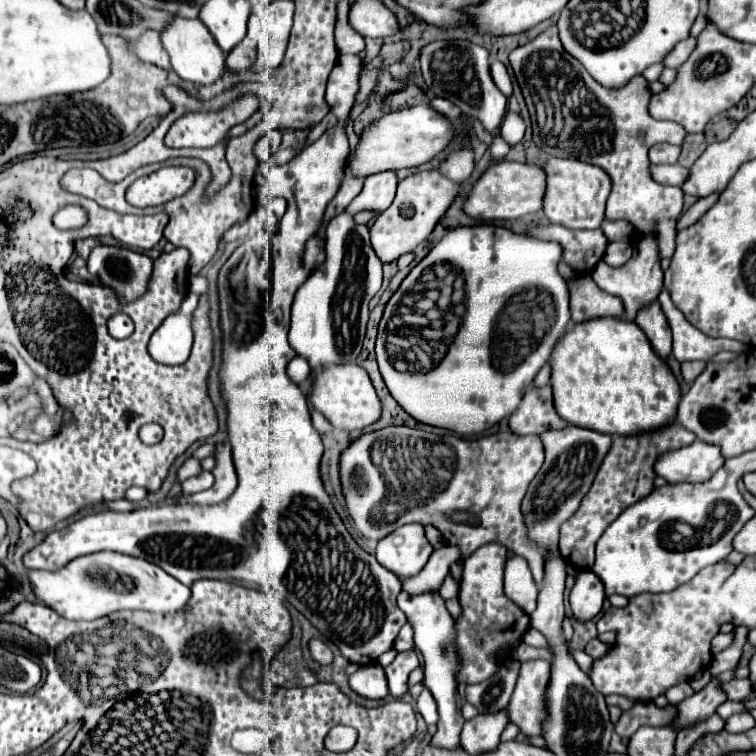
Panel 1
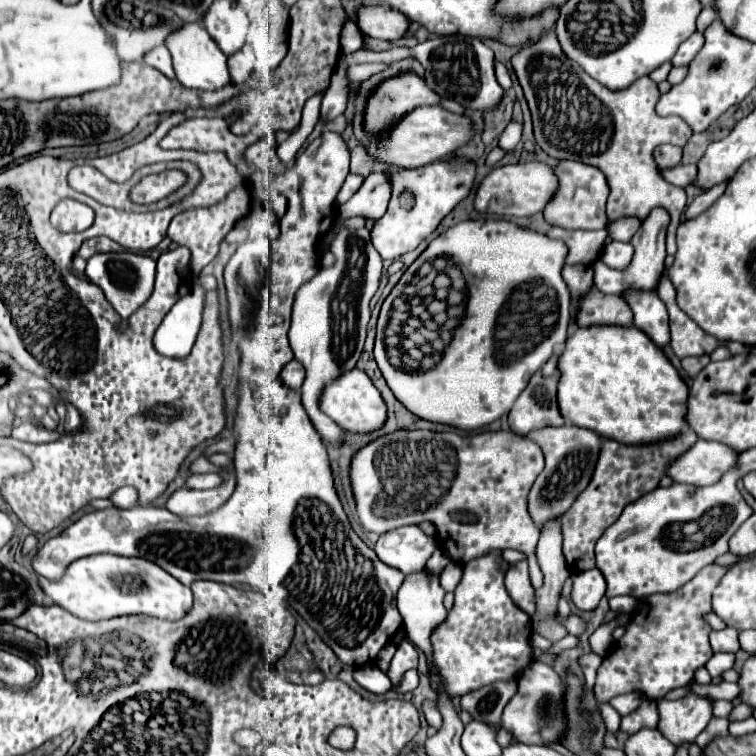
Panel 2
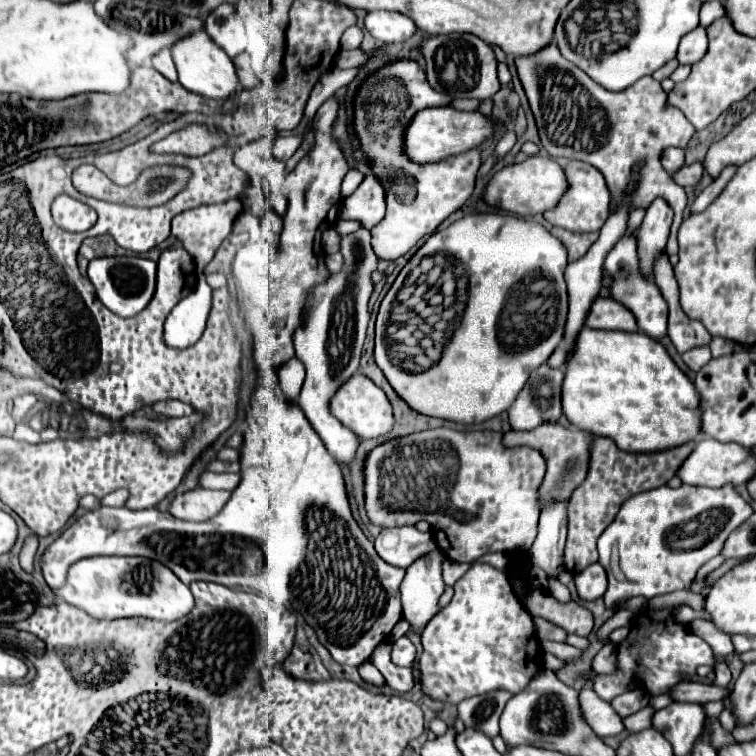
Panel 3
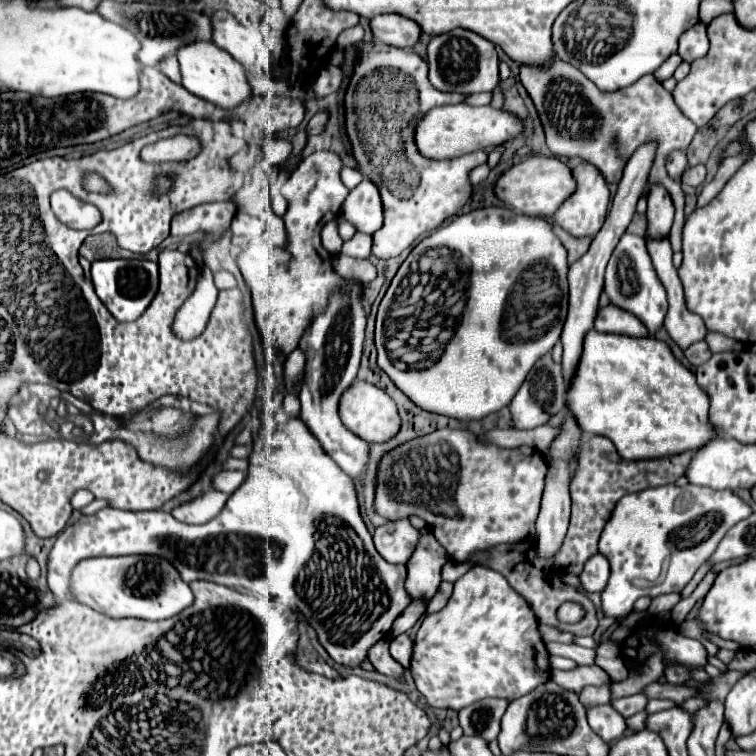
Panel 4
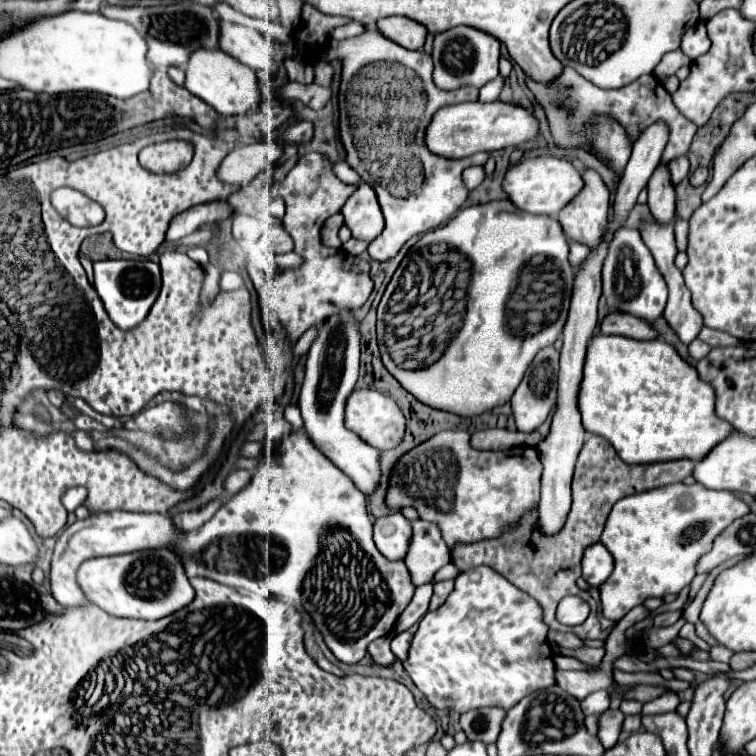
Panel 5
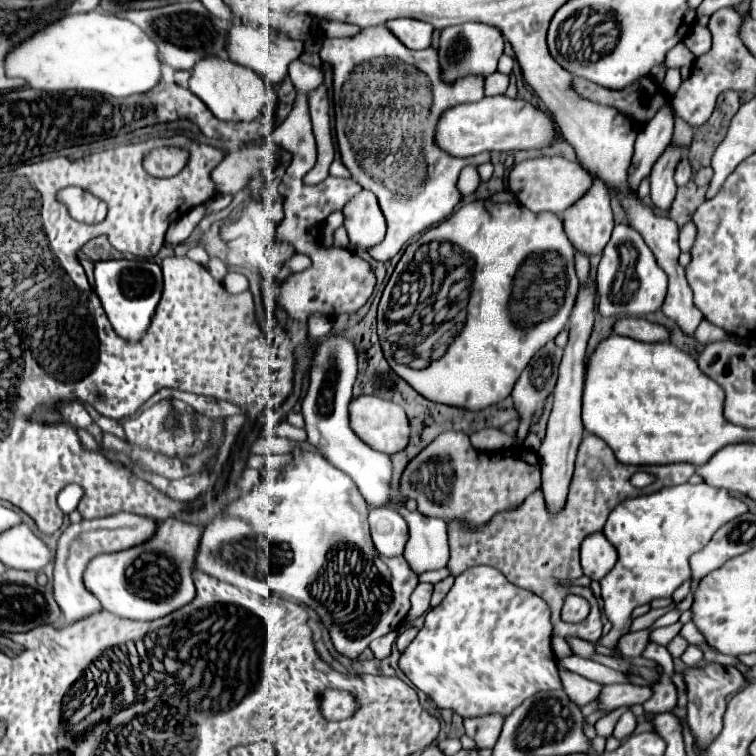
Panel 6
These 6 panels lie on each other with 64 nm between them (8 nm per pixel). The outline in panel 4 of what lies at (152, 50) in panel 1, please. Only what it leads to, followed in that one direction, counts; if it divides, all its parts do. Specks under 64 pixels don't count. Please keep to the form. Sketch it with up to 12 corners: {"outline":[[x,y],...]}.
{"outline":[[166,56],[158,64],[172,82],[180,82],[180,68],[174,56]]}

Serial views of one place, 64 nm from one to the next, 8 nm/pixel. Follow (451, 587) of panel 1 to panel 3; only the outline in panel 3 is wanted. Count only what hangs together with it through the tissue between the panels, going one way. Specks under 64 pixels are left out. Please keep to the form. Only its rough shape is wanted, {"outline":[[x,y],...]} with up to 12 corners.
{"outline":[[444,560],[444,584],[454,586],[470,568],[454,560]]}

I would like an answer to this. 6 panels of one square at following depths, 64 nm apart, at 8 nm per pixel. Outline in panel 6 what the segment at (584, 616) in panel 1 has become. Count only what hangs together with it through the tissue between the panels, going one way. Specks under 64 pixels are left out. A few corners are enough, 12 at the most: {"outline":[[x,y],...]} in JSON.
{"outline":[[602,532],[582,544],[582,570],[602,580],[616,564],[616,550]]}

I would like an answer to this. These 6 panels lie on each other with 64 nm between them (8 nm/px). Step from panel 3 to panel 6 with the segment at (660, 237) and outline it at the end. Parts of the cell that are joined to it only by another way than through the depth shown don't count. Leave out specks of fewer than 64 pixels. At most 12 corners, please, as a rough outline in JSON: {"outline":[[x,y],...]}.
{"outline":[[666,148],[650,174],[650,198],[670,210],[676,196],[674,168],[680,148]]}

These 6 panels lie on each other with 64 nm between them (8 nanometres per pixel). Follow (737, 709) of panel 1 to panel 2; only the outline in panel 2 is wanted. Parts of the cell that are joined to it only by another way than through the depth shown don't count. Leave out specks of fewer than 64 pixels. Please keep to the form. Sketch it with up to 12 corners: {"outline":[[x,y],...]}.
{"outline":[[717,700],[713,706],[713,716],[727,718],[733,704]]}

